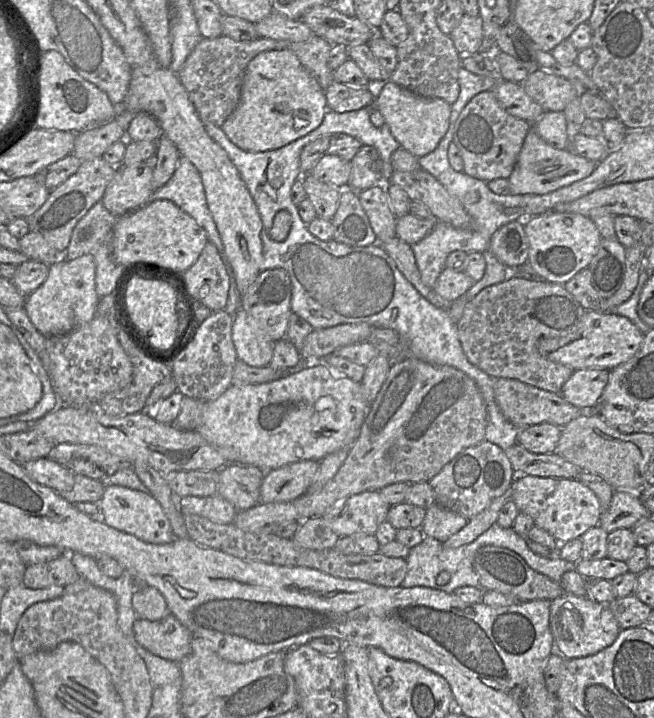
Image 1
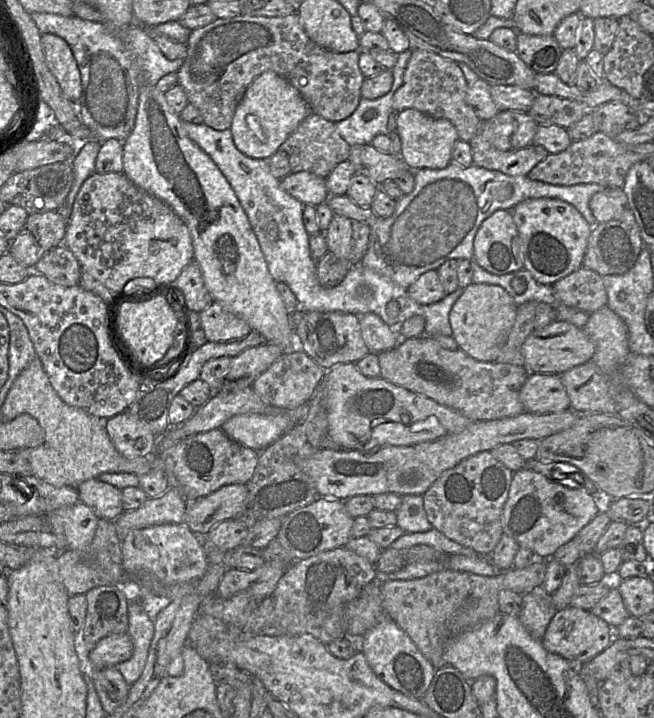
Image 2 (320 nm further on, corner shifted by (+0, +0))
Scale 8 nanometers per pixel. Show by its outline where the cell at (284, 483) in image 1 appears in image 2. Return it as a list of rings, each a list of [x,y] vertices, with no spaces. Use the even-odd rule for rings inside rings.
[[[230,484],[207,496],[186,501],[183,523],[196,535],[206,535],[216,524],[235,519],[246,508],[248,508],[246,484]]]

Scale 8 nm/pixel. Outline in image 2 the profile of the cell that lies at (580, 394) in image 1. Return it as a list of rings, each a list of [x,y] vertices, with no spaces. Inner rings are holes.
[[[529,373],[520,389],[519,399],[525,412],[559,413],[570,409],[567,391],[557,374]]]

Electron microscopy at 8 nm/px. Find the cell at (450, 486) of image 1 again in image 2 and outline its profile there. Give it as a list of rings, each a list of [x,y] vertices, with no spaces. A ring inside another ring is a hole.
[[[490,451],[464,459],[445,471],[423,494],[429,522],[447,538],[473,549],[481,557],[490,557],[503,534],[502,512],[513,474]]]

